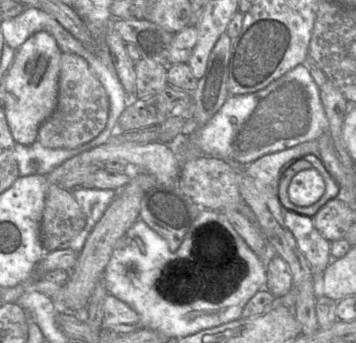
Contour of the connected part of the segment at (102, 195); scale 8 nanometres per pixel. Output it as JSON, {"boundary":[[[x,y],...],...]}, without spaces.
{"boundary":[[[79,187],[71,192],[85,214],[85,226],[74,238],[63,243],[59,249],[72,249],[80,252],[106,208],[117,196],[118,191]]]}

